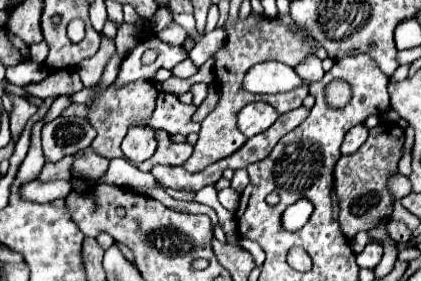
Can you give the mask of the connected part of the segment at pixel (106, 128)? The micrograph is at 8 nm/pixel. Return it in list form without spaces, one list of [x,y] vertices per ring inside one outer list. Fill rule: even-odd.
[[[133,82],[133,84],[127,84],[125,88],[109,86],[105,92],[101,92],[101,96],[91,102],[89,116],[87,116],[91,126],[97,130],[97,136],[91,144],[91,148],[105,158],[119,158],[121,156],[121,142],[127,134],[127,128],[133,124],[139,124],[151,116],[157,94],[159,92],[151,82]]]

